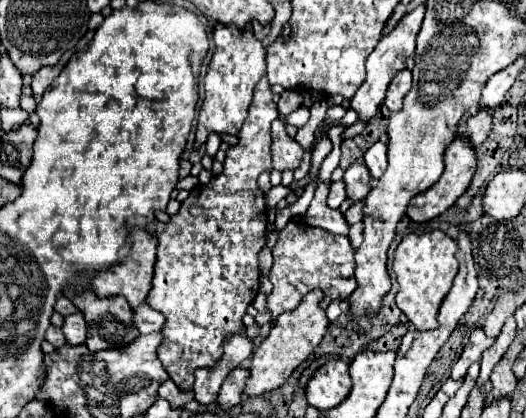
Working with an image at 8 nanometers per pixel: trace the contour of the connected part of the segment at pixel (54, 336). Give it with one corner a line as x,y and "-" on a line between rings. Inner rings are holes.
50,326
50,328
46,330
46,340
48,340
54,348
60,348
60,346
64,346
64,344
66,344
62,330
60,330
60,328
56,328
56,326

